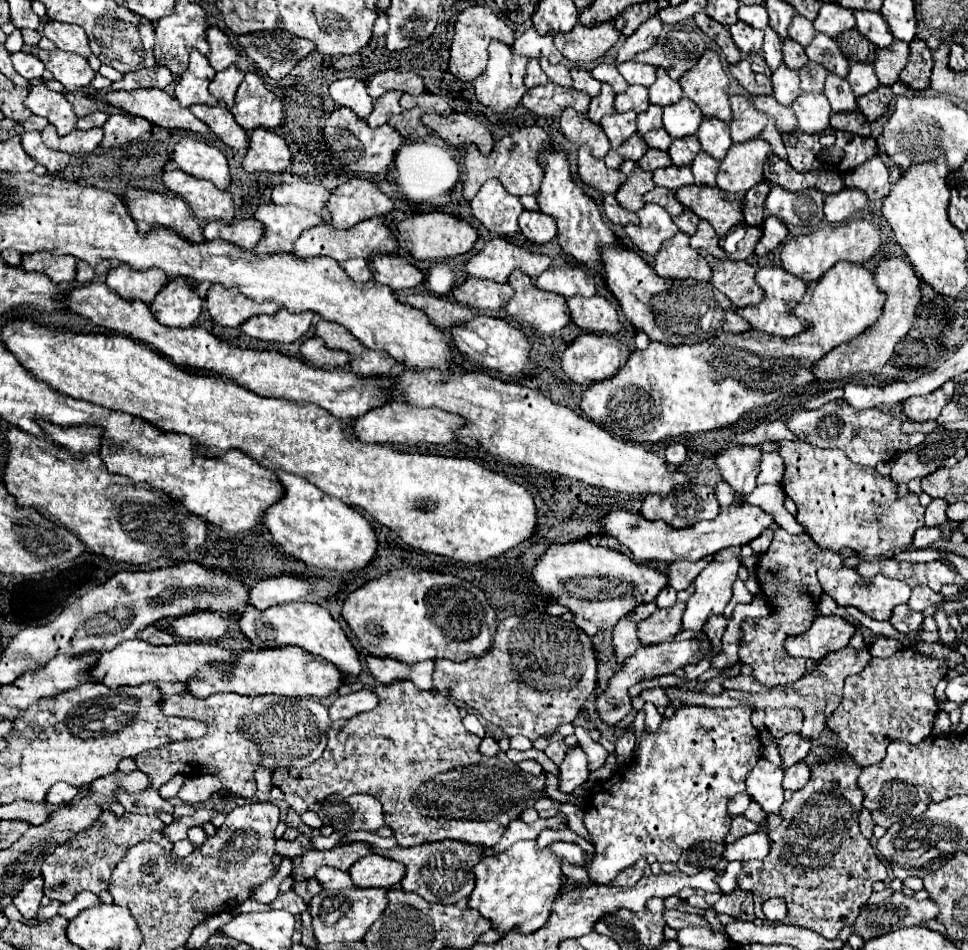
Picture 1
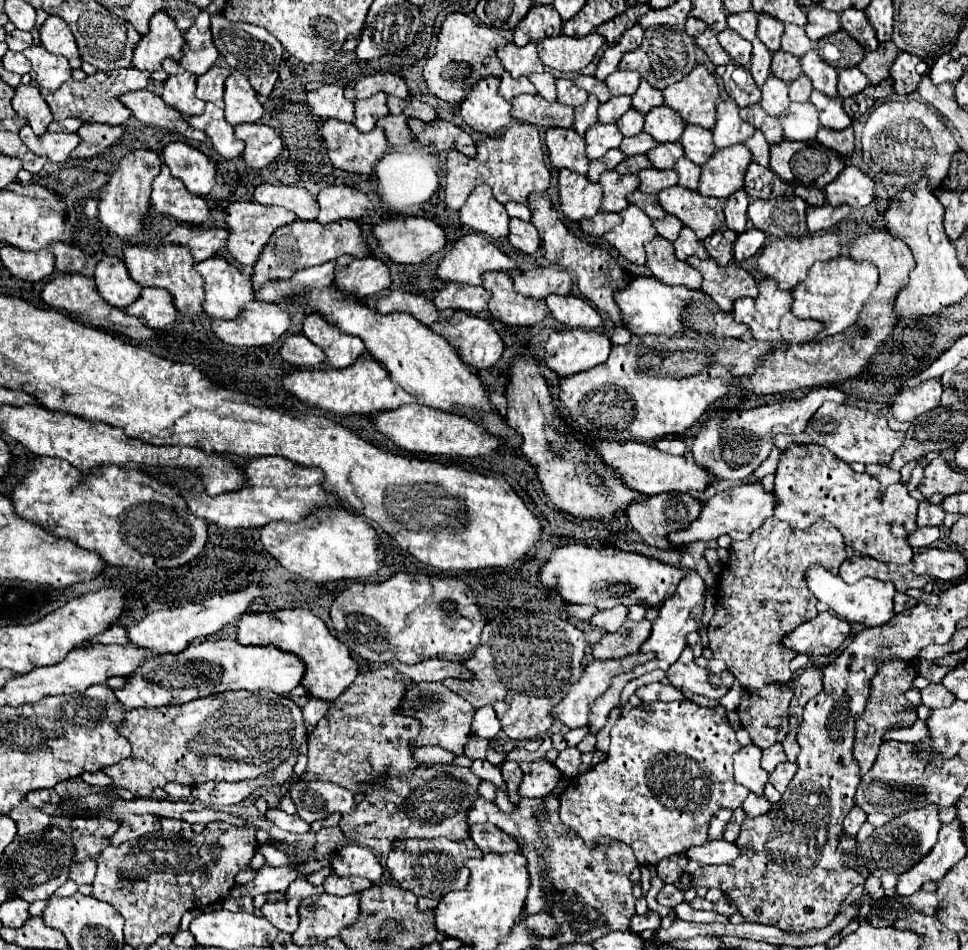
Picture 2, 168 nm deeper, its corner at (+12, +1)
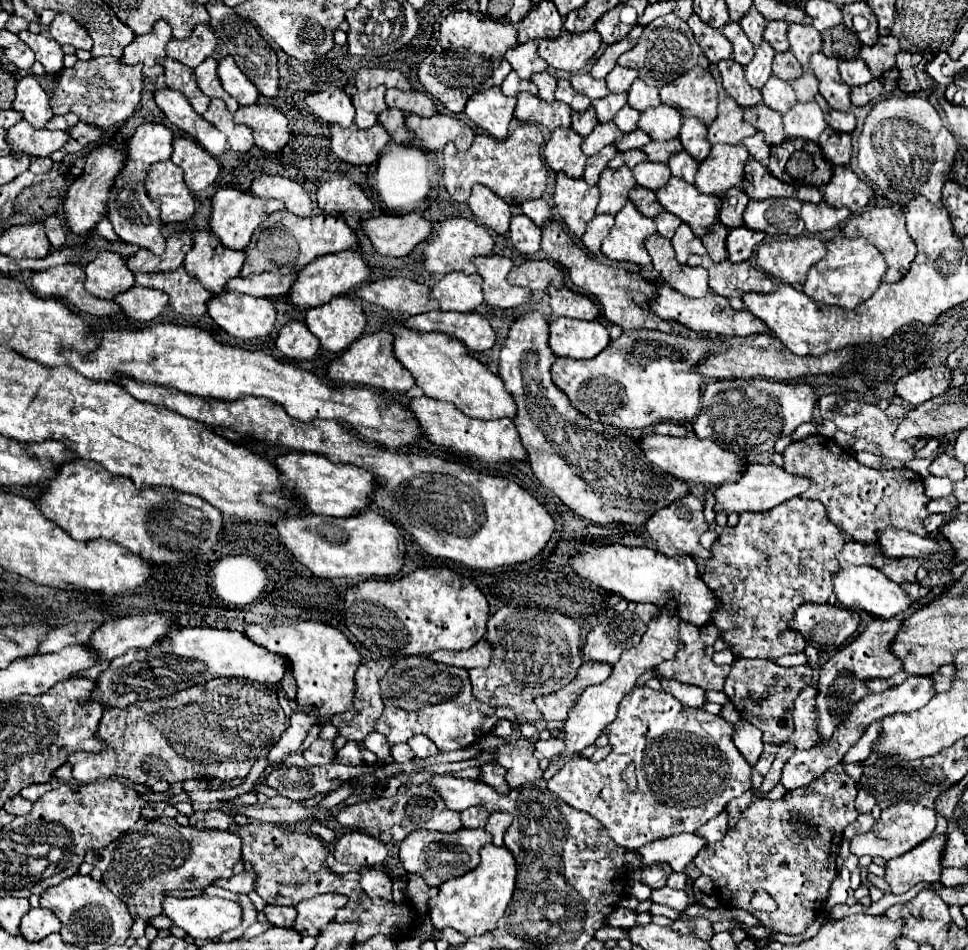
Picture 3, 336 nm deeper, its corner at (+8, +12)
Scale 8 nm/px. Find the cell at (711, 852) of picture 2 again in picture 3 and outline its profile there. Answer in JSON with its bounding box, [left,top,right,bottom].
[630,834,706,872]

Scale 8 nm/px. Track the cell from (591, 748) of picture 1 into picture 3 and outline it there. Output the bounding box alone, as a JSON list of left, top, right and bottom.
[534,738,564,760]

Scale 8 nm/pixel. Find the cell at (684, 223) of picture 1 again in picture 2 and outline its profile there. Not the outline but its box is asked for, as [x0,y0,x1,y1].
[654,215,682,241]

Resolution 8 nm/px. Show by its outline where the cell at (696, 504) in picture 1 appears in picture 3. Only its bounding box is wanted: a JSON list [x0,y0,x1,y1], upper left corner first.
[646,494,710,558]

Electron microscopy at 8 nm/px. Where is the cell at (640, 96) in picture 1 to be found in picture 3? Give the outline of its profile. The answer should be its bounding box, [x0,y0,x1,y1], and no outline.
[592,94,626,124]

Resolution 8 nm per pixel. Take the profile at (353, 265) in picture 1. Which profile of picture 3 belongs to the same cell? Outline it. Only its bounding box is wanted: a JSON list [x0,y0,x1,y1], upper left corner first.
[226,272,296,298]

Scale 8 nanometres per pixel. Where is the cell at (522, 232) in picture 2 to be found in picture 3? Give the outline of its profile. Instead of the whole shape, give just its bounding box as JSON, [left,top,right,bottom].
[510,216,542,254]

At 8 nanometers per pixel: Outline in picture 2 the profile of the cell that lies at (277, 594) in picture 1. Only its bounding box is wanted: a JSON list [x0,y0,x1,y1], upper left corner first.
[126,583,264,653]

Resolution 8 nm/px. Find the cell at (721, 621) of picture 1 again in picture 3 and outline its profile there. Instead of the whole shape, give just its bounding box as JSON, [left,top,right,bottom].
[700,624,722,646]

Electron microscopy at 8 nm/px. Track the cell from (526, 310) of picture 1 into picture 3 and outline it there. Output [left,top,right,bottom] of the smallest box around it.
[472,256,530,308]

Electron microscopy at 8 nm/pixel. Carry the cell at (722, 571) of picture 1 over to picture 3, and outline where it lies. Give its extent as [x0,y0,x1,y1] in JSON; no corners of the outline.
[560,604,680,756]

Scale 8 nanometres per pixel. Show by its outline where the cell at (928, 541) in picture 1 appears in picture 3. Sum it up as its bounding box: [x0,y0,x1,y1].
[924,514,946,532]

